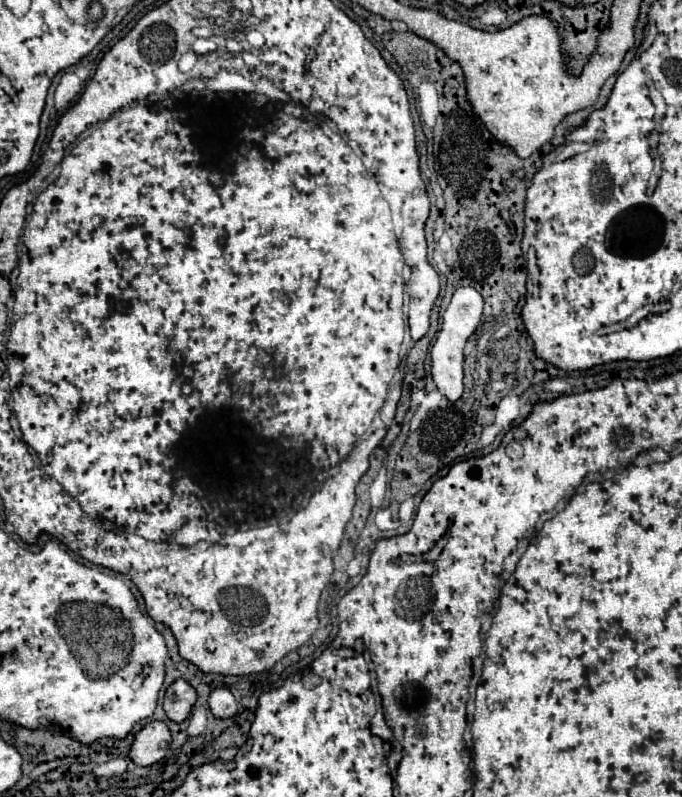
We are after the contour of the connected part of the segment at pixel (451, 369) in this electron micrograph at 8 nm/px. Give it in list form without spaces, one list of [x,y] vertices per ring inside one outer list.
[[[471,286],[457,288],[443,314],[443,328],[431,348],[431,360],[433,360],[431,376],[433,376],[433,382],[439,388],[439,392],[449,402],[457,402],[463,394],[463,349],[469,336],[475,332],[475,328],[481,320],[481,314],[483,314],[483,296]]]

